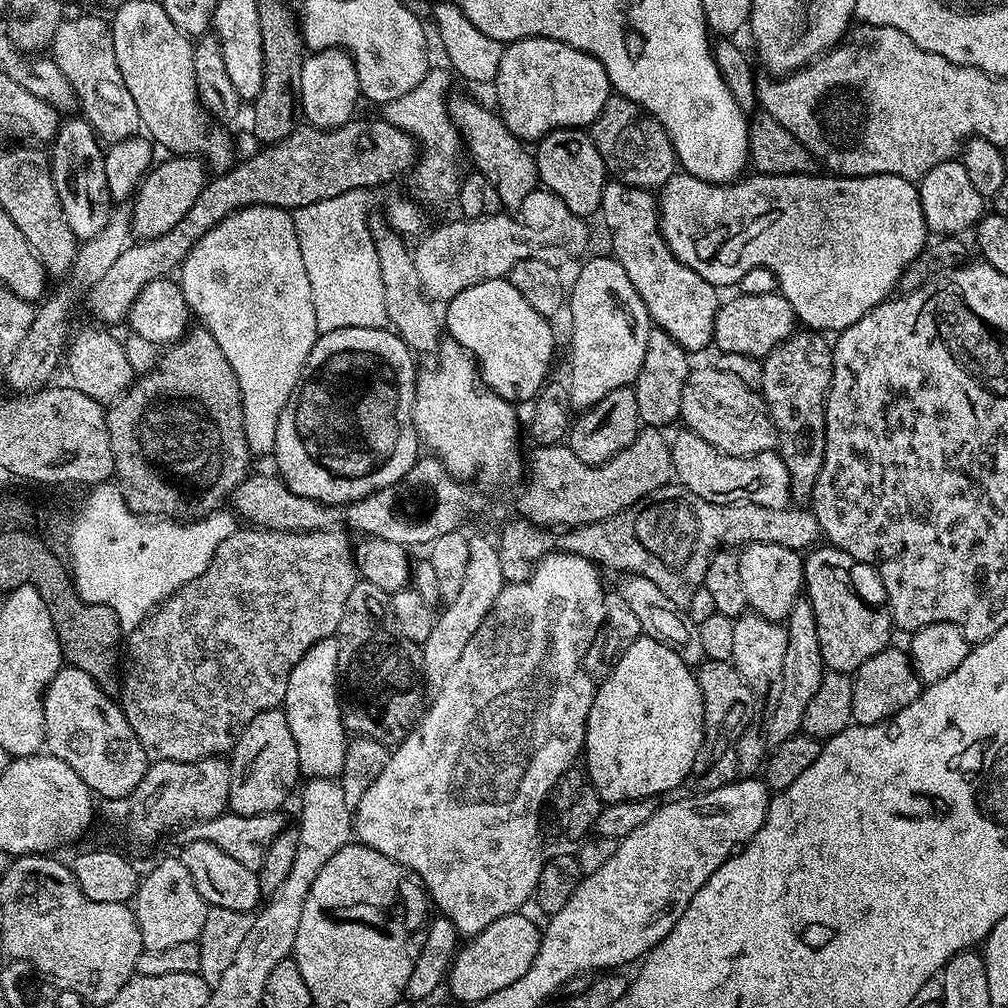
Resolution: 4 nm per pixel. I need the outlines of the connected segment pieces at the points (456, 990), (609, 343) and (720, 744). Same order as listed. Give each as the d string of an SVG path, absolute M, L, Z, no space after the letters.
M523 911L511 912L486 926L476 936L467 941L468 944L457 951L451 968L446 977L446 988L452 991L456 1000L461 1000L464 1006L471 1006L482 998L510 986L510 982L518 982L526 970L534 962L540 949L541 925L535 924Z
M611 255L596 256L580 268L576 281L571 281L566 296L566 312L572 315L572 349L568 352L568 397L573 409L593 408L610 390L635 385L638 370L642 370L642 358L646 354L646 338L654 327L646 306L634 290L634 282L626 278L626 270Z
M705 659L696 672L696 681L702 690L704 703L704 741L700 747L698 758L694 758L690 784L697 793L703 794L710 790L718 790L722 786L733 783L737 779L735 751L720 752L733 743L741 731L753 723L752 711L756 708L757 693L738 674L738 670L727 660Z

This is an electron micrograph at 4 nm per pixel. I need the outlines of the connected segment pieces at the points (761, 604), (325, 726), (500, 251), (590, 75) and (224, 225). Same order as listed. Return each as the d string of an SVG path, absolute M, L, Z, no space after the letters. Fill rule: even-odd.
M754 542L739 549L736 562L748 608L767 620L787 621L790 610L804 587L804 556L797 549L781 544Z
M328 636L322 642L310 646L298 666L290 670L290 682L286 686L282 707L286 713L286 722L290 722L294 746L298 746L298 766L304 778L336 778L344 771L349 737L340 716L337 670L338 642L335 636Z
M547 190L530 193L515 215L501 210L494 216L455 219L438 225L414 248L420 289L433 302L450 301L462 294L462 290L478 286L478 282L507 277L515 264L530 258L564 266L588 244L588 228L584 225L587 223Z
M527 36L505 47L502 62L498 62L495 88L498 115L525 142L539 141L559 128L587 129L613 95L610 78L598 58L541 36Z
M255 204L249 208L240 208L234 214L227 216L214 230L206 233L202 239L190 250L184 263L178 269L178 283L185 295L189 310L193 317L200 316L199 323L208 331L208 335L222 346L222 354L226 354L226 362L230 362L230 370L238 378L238 390L240 391L240 414L244 421L244 433L248 443L248 451L253 457L271 457L276 451L276 431L278 430L278 418L284 407L290 402L292 395L296 393L296 387L300 384L304 374L304 367L310 358L310 350L316 345L318 329L316 315L314 314L314 302L310 294L310 278L306 274L306 262L302 262L302 246L298 246L298 234L293 213L287 208L275 208L265 204Z

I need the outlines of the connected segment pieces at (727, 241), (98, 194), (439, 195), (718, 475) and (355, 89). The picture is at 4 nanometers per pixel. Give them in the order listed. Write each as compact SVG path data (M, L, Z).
M678 170L675 174L664 183L664 187L659 189L658 192L658 207L660 210L660 233L662 238L666 242L666 246L670 251L676 255L676 257L683 262L686 266L690 266L690 270L694 270L694 274L702 274L702 278L706 278L706 282L716 285L717 289L724 290L727 284L732 286L739 285L740 279L747 272L755 272L757 270L763 270L766 272L772 272L774 278L777 279L777 289L780 295L786 298L786 302L790 302L790 306L796 312L796 319L805 329L821 334L839 334L846 331L850 326L854 326L854 322L858 322L858 318L862 318L870 310L874 310L874 306L878 306L883 300L889 299L893 295L892 287L895 289L900 282L900 276L906 270L906 266L910 266L910 262L914 262L914 258L918 258L918 254L923 250L924 245L929 243L930 233L926 222L924 221L924 215L922 214L922 202L920 201L920 193L917 185L911 180L902 178L901 176L895 176L894 174L878 174L877 176L837 176L835 174L823 174L824 176L816 176L817 174L797 174L794 176L765 176L763 174L748 174L743 178L731 183L731 184L711 184L706 182L702 178L694 178L688 172Z
M68 118L61 123L56 139L51 145L53 148L52 152L50 151L50 163L62 214L77 241L83 242L101 233L107 220L111 218L114 201L106 184L105 149L101 141L87 120L72 119L76 118Z
M432 68L424 75L422 82L410 90L410 94L402 94L402 98L394 98L394 102L383 105L383 119L390 121L398 130L410 134L418 145L418 159L410 173L412 188L416 191L417 201L425 200L428 204L440 204L444 199L455 197L458 187L458 175L456 176L456 163L462 160L462 137L448 113L448 90L449 73L442 68Z
M680 430L676 437L673 435L670 447L672 470L679 487L688 488L698 494L698 498L706 498L706 502L754 502L767 508L787 508L793 499L790 474L779 451L759 452L753 456L731 456L710 446L706 438L698 438L698 434L687 430Z
M329 46L320 52L305 55L302 66L302 116L311 127L331 130L341 128L357 115L356 103L361 103L360 83L351 55L343 48Z

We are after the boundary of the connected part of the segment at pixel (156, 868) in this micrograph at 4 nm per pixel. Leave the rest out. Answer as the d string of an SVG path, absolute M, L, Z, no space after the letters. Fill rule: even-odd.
M172 855L158 861L149 872L143 873L140 889L136 891L134 901L134 911L138 930L142 934L144 951L166 950L182 942L197 943L202 934L202 926L206 926L209 907L202 894L198 894L198 886L194 886L190 870L182 866L179 858Z

